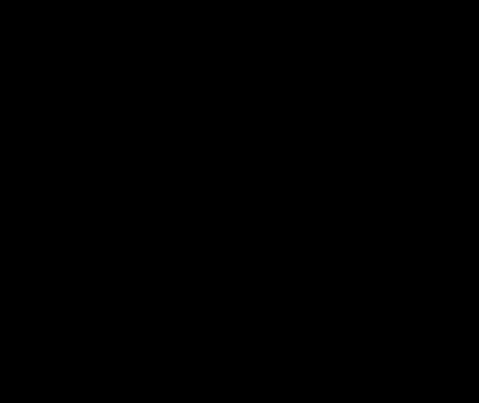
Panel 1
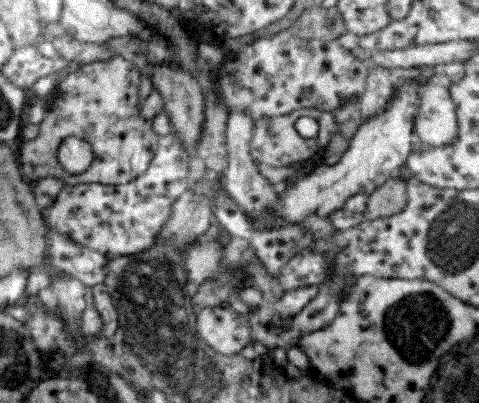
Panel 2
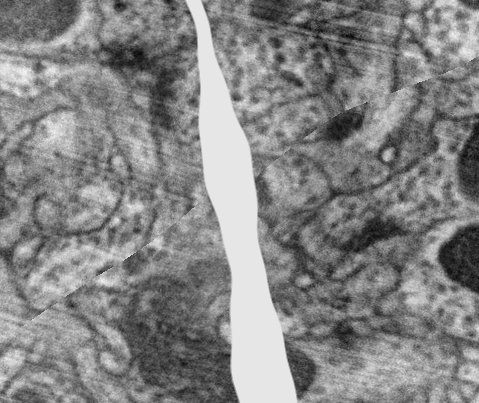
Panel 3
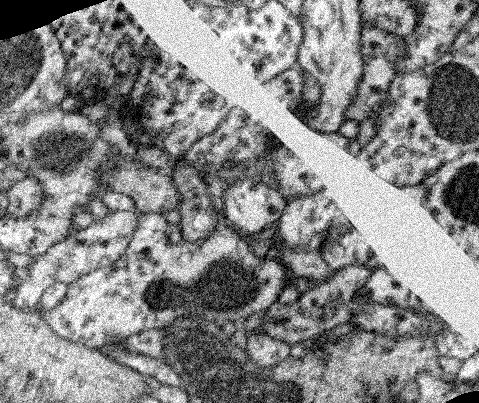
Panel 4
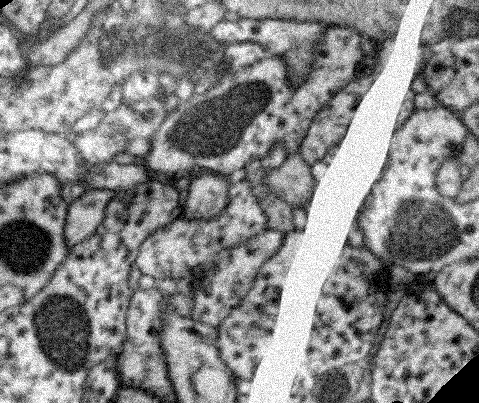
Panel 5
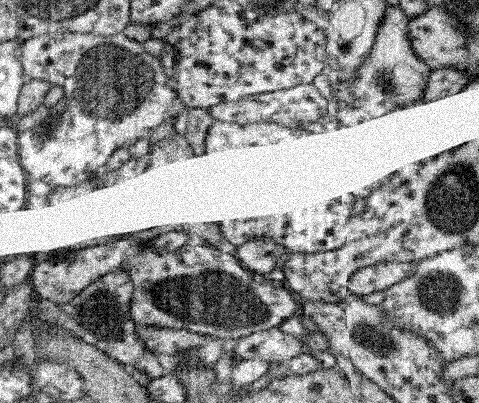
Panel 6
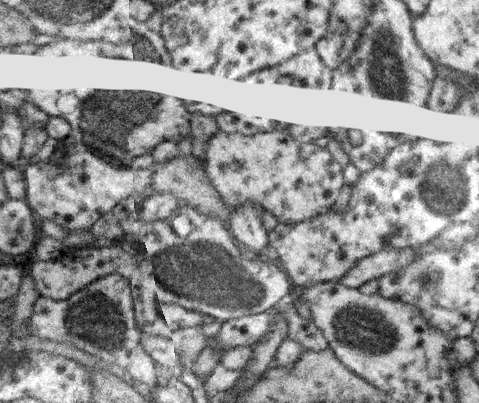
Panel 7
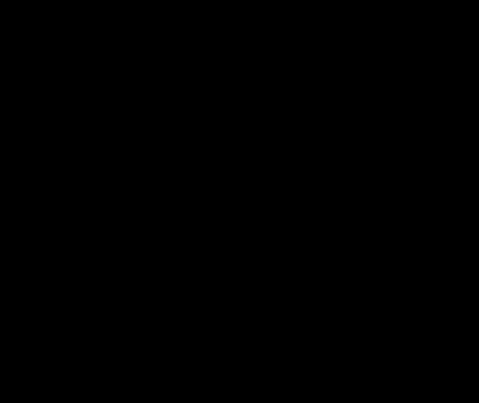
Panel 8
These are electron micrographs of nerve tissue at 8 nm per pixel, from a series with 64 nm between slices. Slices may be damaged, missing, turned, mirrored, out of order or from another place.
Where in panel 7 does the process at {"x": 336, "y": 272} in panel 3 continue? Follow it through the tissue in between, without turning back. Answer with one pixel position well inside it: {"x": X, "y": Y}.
{"x": 374, "y": 267}

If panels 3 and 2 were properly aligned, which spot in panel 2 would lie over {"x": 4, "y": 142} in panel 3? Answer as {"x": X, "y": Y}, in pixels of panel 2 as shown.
{"x": 49, "y": 74}

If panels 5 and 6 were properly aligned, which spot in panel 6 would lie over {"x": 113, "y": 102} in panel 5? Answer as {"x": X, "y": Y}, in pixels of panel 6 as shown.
{"x": 282, "y": 367}

